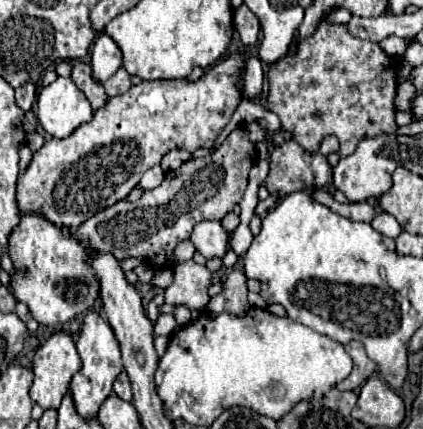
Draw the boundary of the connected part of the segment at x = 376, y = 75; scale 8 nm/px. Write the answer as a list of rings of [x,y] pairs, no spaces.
[[[322,21],[314,35],[310,35],[300,47],[294,57],[286,55],[282,61],[274,63],[268,71],[268,109],[280,117],[282,129],[292,133],[292,139],[306,151],[306,153],[318,153],[318,145],[324,137],[334,135],[340,141],[340,157],[348,157],[354,153],[354,147],[358,145],[358,139],[362,137],[374,137],[382,131],[392,133],[398,129],[394,115],[394,97],[398,87],[398,67],[402,59],[386,55],[378,43],[362,41],[358,37],[350,37],[346,25],[342,23],[328,23]]]

